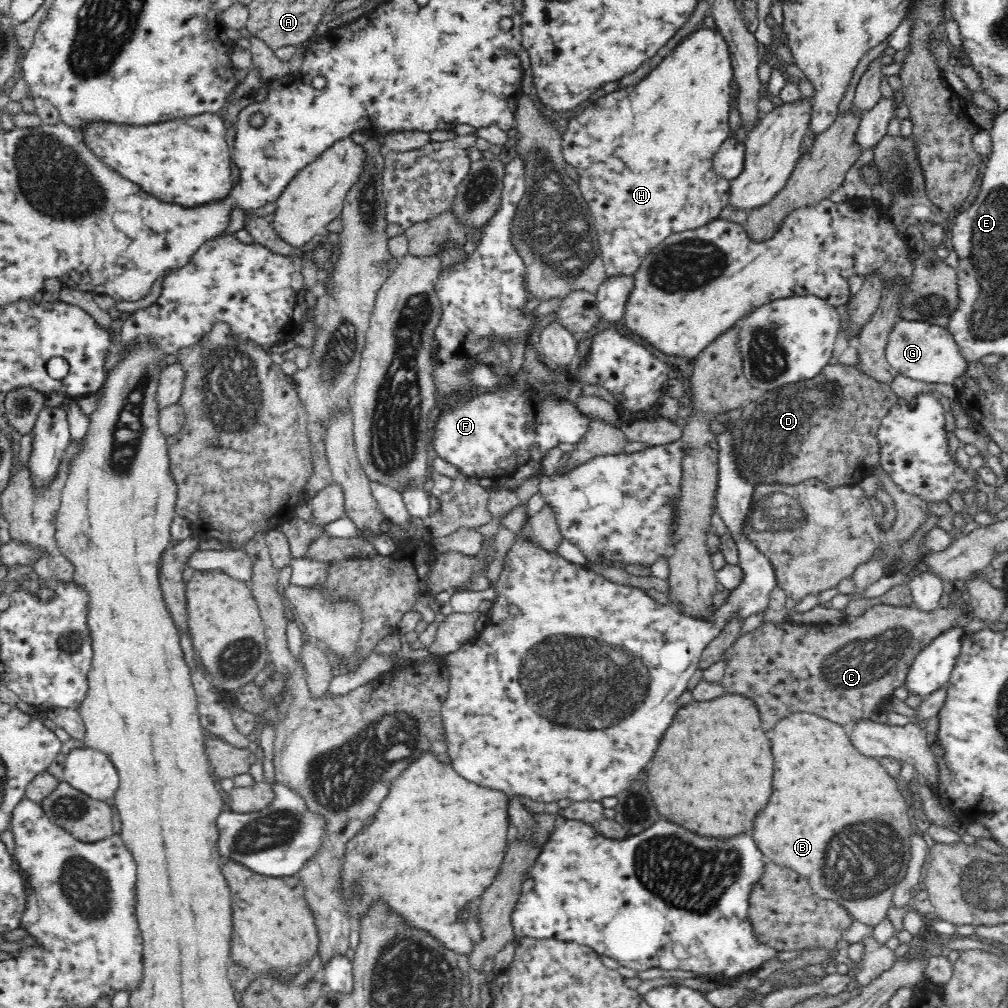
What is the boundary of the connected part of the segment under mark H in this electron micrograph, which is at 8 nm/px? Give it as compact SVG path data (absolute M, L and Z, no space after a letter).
M718 26L717 28L697 28L692 34L685 36L662 58L658 66L655 66L654 70L651 70L637 85L626 86L600 97L594 107L585 108L579 116L570 120L566 132L561 137L563 155L565 162L573 166L580 177L578 186L592 213L594 232L599 240L607 276L634 275L646 255L666 240L670 234L692 230L713 221L718 218L722 208L730 203L731 184L722 181L721 177L714 171L713 158L720 146L730 137L729 114L732 109L732 76L733 62L730 58L730 45L726 42L725 34Z

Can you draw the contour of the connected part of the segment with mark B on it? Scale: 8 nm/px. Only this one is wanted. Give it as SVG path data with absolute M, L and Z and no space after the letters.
M809 712L792 713L782 718L772 732L768 732L770 742L772 742L772 754L774 754L774 764L780 764L774 772L774 792L766 804L764 810L758 812L752 820L752 836L758 844L758 848L772 858L769 862L787 867L801 874L808 881L809 887L818 898L830 900L838 903L854 921L861 922L866 926L875 927L880 922L884 922L887 911L892 905L892 898L896 892L896 885L901 882L907 873L911 858L910 846L910 820L908 820L908 806L904 801L904 796L900 794L900 787L895 778L890 777L884 767L878 763L877 758L865 755L854 745L850 738L850 732L844 725L837 724L822 715Z

